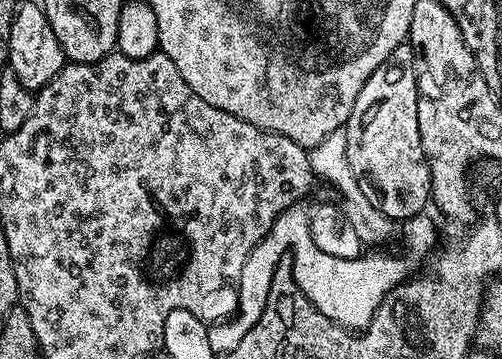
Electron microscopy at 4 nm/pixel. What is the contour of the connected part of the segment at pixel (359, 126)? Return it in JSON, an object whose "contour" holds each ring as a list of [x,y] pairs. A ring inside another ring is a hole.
{"contour":[[[399,60],[373,70],[343,128],[349,167],[361,191],[389,219],[396,222],[422,213],[431,200],[431,171],[417,130],[417,68]]]}

